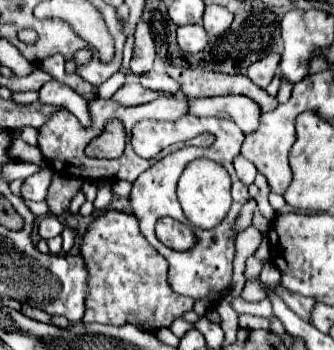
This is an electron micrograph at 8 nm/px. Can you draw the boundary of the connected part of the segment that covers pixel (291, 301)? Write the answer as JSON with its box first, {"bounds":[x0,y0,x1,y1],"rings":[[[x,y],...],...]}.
{"bounds":[275,284,315,320],"rings":[[[279,284],[275,286],[275,290],[277,290],[277,294],[285,300],[285,304],[287,304],[297,316],[309,320],[309,312],[313,310],[313,304],[315,304],[313,298],[305,298],[305,296],[299,296],[299,294],[291,294],[291,292],[283,290]]]}

